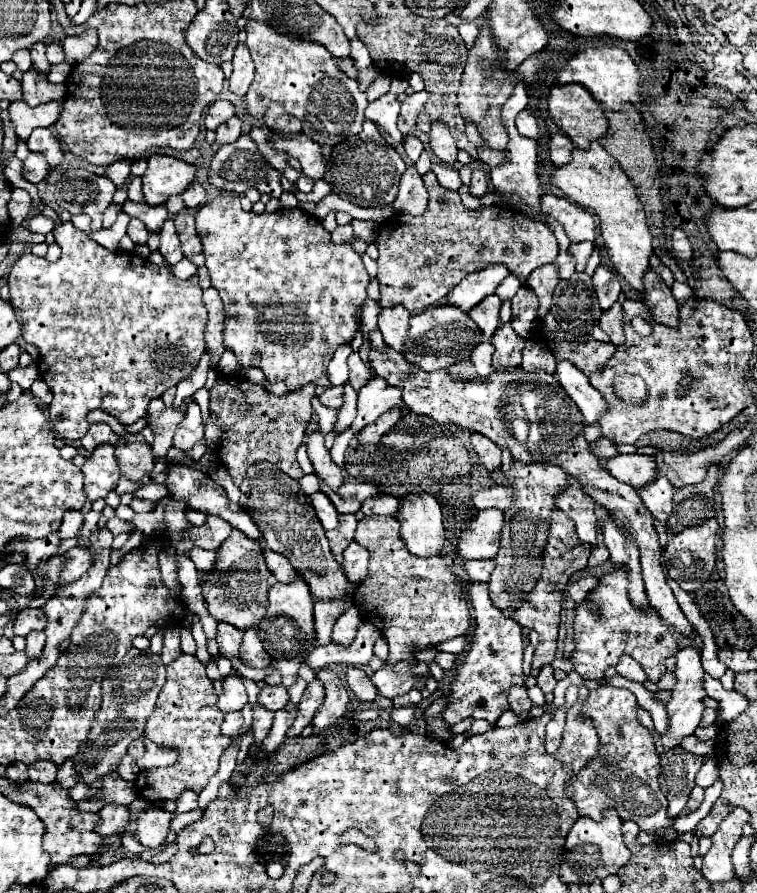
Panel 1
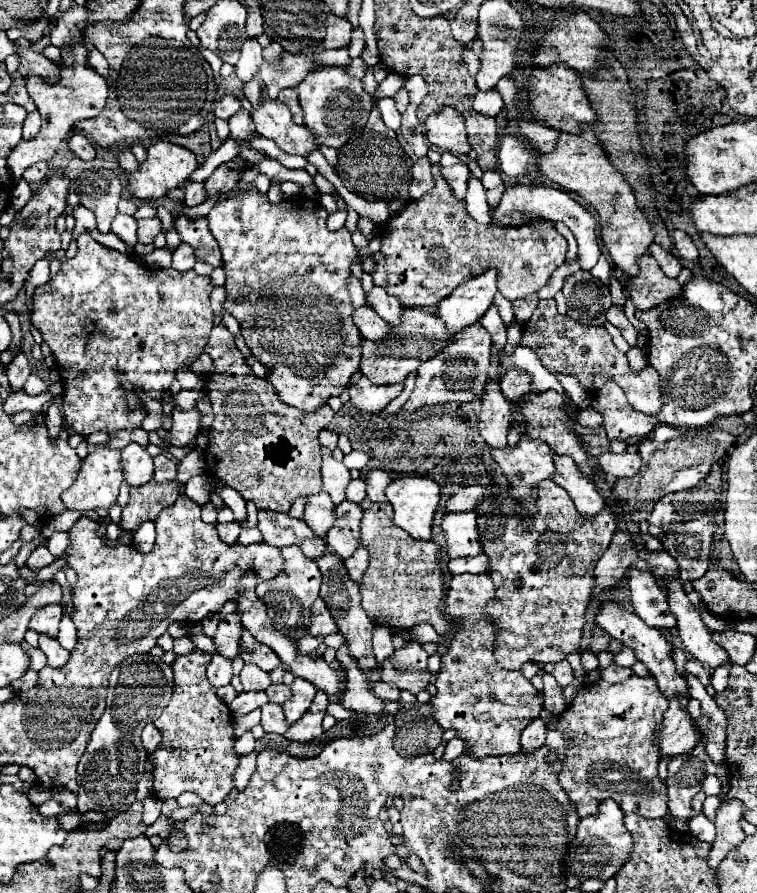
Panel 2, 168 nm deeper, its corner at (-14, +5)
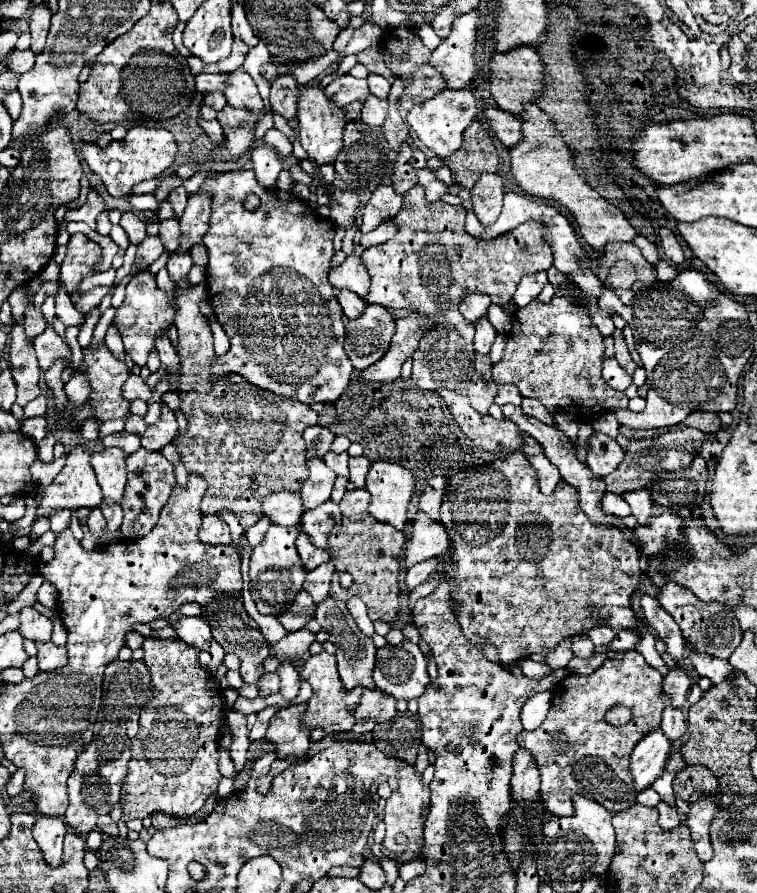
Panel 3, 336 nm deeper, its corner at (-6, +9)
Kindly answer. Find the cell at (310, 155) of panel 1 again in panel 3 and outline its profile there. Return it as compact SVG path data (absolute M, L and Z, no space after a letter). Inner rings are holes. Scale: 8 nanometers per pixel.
M237 69L231 73L231 79L229 79L229 87L225 89L225 97L227 97L227 103L233 105L233 107L241 107L241 109L247 109L251 111L257 119L261 119L267 111L273 115L273 111L269 107L265 107L259 91L257 91L257 85L255 81L251 79L249 73L245 73L243 69Z

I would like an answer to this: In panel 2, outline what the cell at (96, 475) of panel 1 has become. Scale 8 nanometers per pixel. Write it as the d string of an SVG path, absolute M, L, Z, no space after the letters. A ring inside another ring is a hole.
M99 447L83 459L75 483L63 493L63 503L67 509L77 509L77 511L91 511L99 507L109 509L117 499L121 483L123 483L123 471L119 467L119 451L113 451L109 447Z

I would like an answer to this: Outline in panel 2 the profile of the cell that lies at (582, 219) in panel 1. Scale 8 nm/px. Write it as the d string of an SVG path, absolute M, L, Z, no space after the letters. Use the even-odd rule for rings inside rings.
M517 185L509 187L501 199L501 205L497 211L493 211L493 223L497 221L499 227L519 227L523 223L529 223L533 219L543 219L543 221L561 221L565 223L571 233L577 239L579 251L577 251L577 261L583 271L591 271L601 255L599 243L597 243L597 219L593 213L589 213L585 207L581 207L571 195L559 189L551 187L527 187L527 185Z

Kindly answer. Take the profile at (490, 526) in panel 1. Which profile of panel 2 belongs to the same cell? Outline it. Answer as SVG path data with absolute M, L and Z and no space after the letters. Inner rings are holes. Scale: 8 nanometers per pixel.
M473 511L449 513L441 521L443 537L447 541L445 553L449 559L455 557L475 557L481 553L477 515Z

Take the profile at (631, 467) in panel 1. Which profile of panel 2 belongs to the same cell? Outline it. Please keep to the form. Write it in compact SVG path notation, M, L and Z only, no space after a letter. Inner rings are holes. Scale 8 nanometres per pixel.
M607 451L597 457L597 465L607 477L615 477L615 479L631 477L631 475L637 475L641 469L641 455L639 453L615 455L615 453Z

